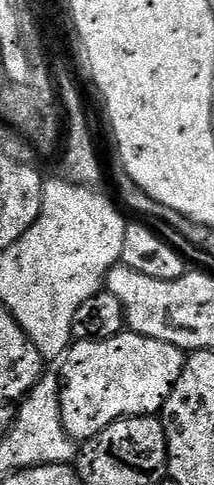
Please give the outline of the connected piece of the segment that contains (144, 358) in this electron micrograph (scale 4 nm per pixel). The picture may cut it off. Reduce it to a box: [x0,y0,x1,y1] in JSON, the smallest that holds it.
[59,331,184,443]

